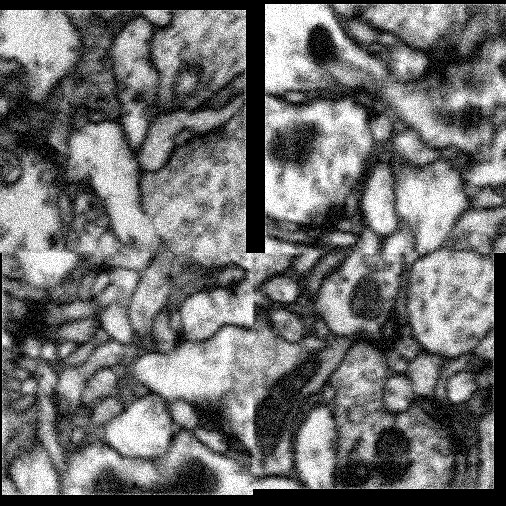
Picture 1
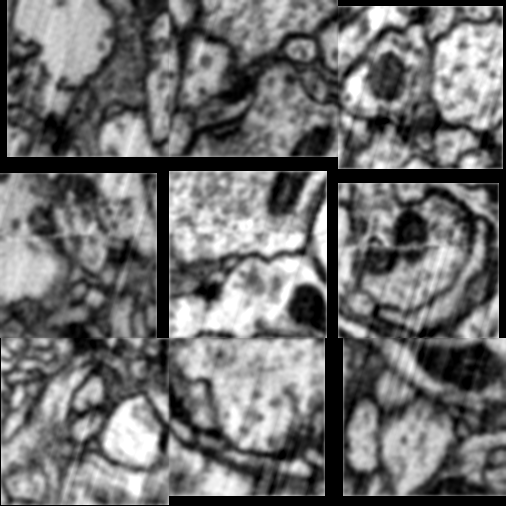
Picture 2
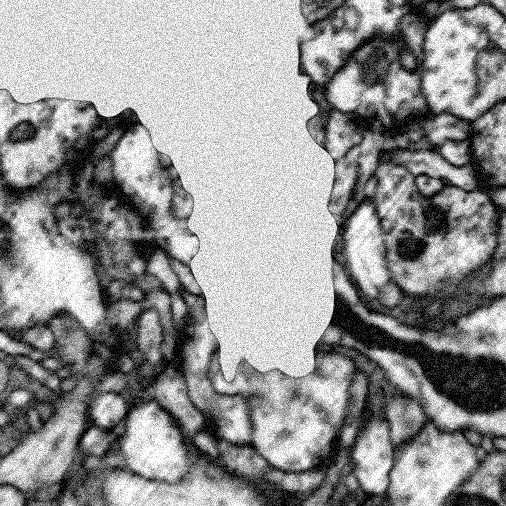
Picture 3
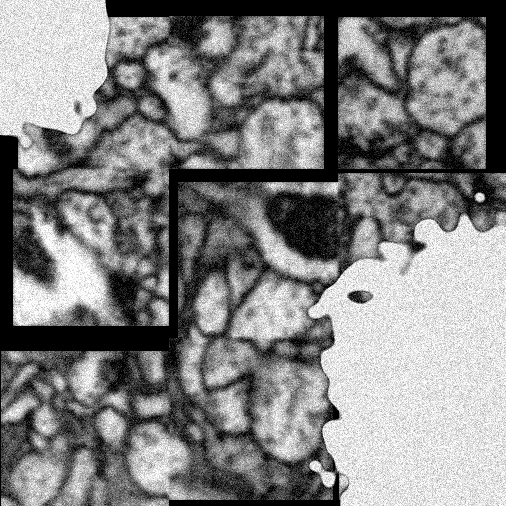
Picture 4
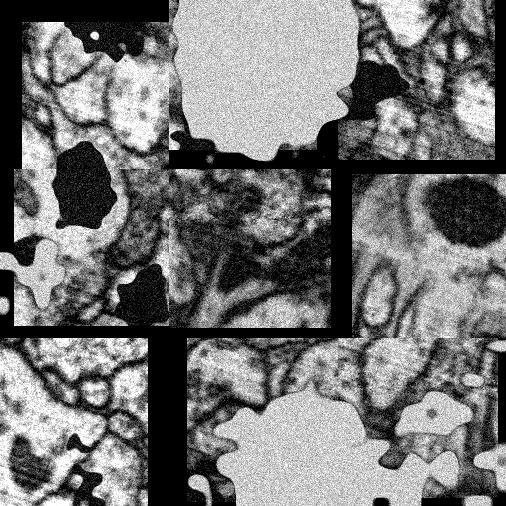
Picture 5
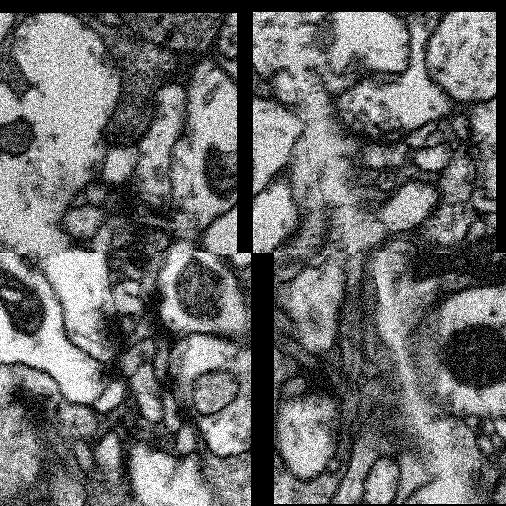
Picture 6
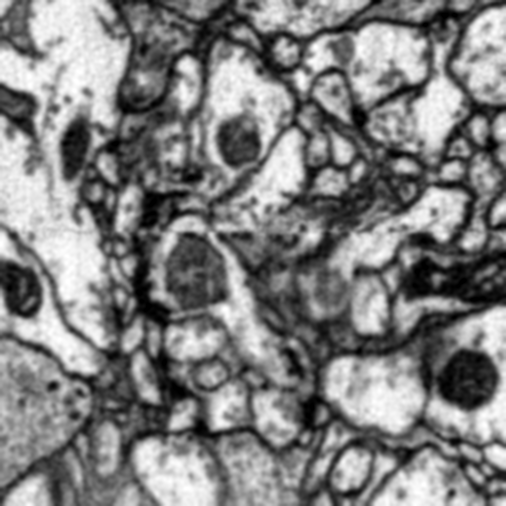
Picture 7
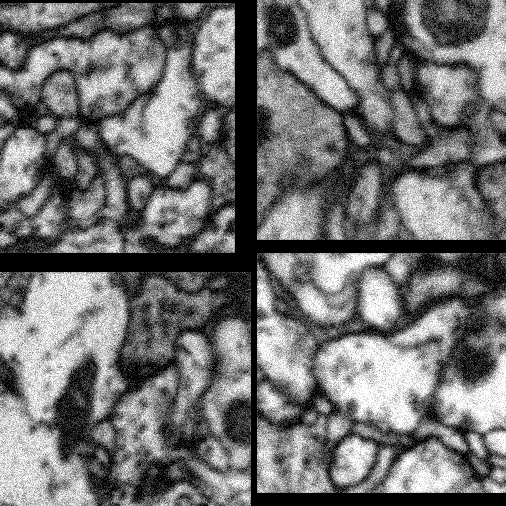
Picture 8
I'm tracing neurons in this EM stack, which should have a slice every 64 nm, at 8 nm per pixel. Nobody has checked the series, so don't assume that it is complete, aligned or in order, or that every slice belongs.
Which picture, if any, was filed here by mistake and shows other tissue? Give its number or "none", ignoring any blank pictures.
none

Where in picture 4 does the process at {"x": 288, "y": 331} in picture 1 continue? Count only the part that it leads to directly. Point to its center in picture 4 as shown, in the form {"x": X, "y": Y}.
{"x": 151, "y": 108}

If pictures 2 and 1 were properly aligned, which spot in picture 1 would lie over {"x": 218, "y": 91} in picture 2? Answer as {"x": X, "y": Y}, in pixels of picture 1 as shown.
{"x": 200, "y": 104}

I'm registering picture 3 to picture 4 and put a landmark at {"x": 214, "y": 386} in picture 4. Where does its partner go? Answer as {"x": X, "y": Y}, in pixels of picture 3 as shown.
{"x": 220, "y": 395}

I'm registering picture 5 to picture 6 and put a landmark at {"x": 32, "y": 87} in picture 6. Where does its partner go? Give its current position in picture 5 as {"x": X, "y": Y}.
{"x": 45, "y": 206}

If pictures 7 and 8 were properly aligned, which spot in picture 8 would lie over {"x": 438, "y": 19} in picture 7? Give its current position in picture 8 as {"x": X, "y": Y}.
{"x": 167, "y": 22}

